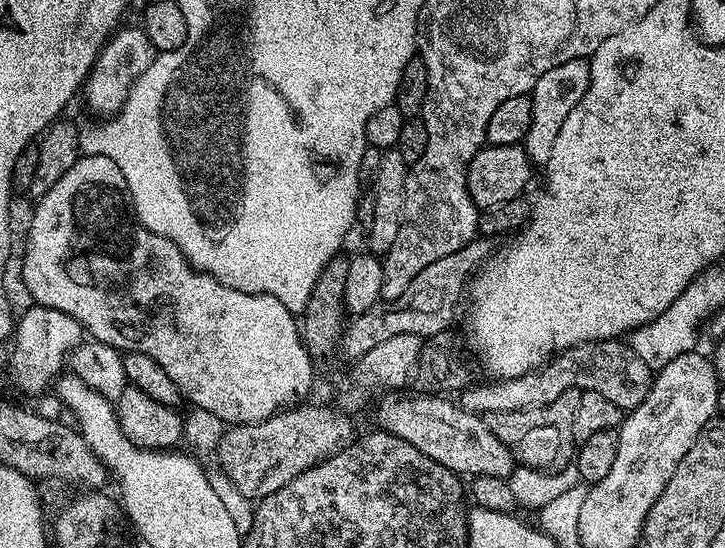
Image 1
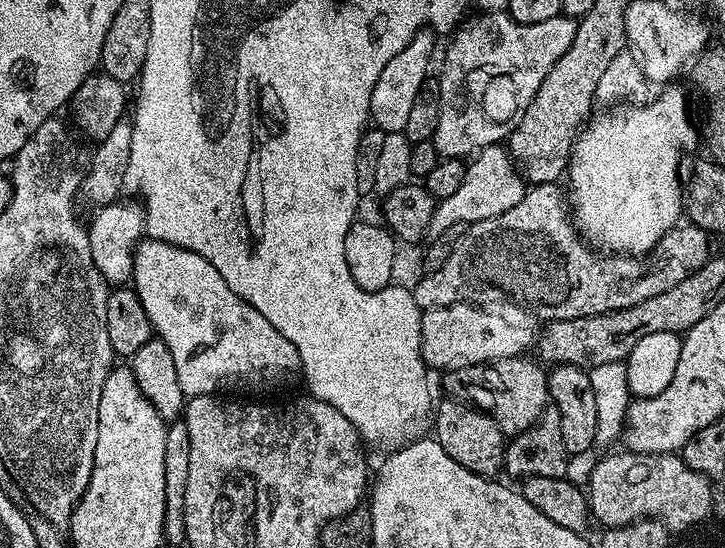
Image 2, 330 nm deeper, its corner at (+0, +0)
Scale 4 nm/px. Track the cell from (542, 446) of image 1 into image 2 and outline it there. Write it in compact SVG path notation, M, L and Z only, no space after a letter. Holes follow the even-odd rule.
M523 355L491 360L489 364L475 364L455 369L454 376L460 383L463 399L473 408L487 412L505 437L520 435L533 428L550 404L548 394L548 372L539 363L534 364Z

